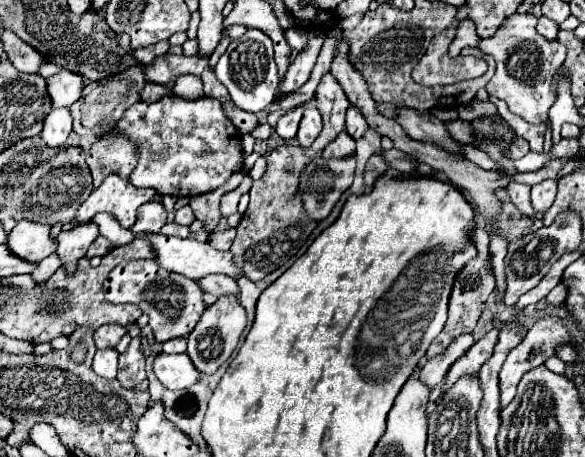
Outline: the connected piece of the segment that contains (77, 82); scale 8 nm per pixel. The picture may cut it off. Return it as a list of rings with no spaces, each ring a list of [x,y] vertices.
[[[59,70],[55,76],[47,78],[47,92],[51,96],[53,108],[63,108],[79,100],[79,94],[83,90],[83,78],[75,76],[67,70]]]

